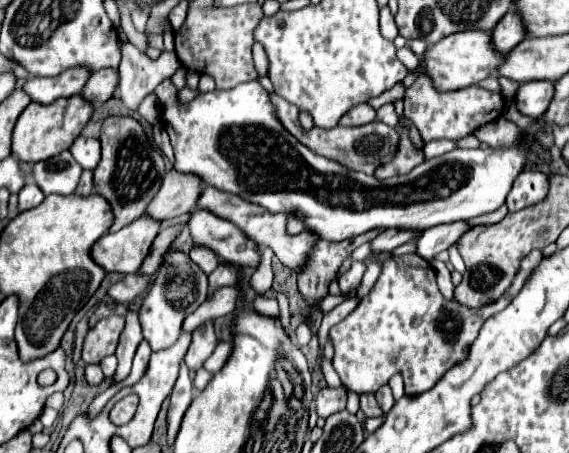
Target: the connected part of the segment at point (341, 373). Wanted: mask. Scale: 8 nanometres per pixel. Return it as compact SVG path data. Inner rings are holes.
M535 249L521 261L514 285L506 295L486 309L468 309L442 297L436 285L436 273L426 259L416 253L394 255L384 261L382 271L370 293L358 307L330 329L334 345L332 365L344 387L354 393L376 393L394 373L402 373L406 395L420 395L436 385L452 365L466 357L468 347L478 337L480 325L490 311L504 309L520 292L539 261L542 250Z

